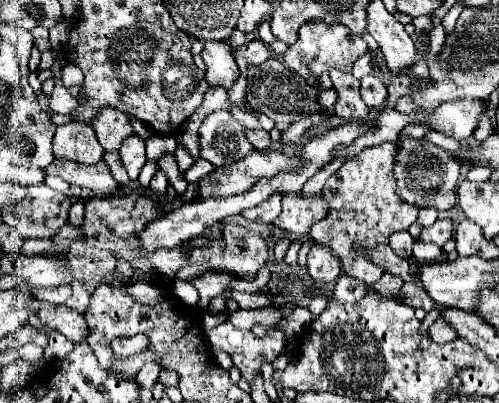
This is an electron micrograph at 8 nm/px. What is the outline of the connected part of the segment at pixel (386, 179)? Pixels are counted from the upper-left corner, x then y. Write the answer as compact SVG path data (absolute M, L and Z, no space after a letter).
M385 142L373 148L365 148L357 156L349 158L339 168L339 172L327 180L323 188L323 196L327 198L331 208L329 214L317 224L313 224L313 228L309 230L309 236L315 242L327 246L341 260L343 272L347 276L367 286L377 282L385 270L369 262L363 254L357 254L353 250L353 242L361 244L363 250L369 250L377 244L387 244L389 236L393 232L407 230L417 220L417 212L419 212L417 206L405 204L397 196L397 190L395 190L397 178L393 176L395 156L397 156L397 144Z

